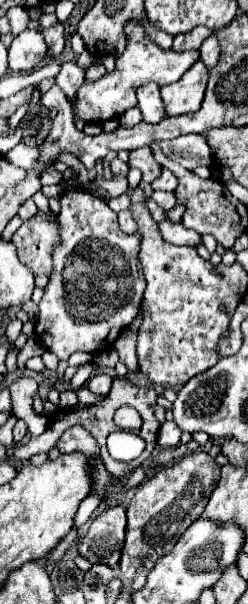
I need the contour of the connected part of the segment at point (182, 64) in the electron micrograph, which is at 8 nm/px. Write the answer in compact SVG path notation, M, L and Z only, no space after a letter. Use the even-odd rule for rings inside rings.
M128 20L124 24L124 34L126 34L126 50L116 60L114 72L102 76L96 82L84 82L78 90L74 110L86 122L102 124L110 118L120 118L128 108L136 106L136 88L138 86L144 86L148 82L158 82L158 86L172 84L200 58L198 50L186 50L186 52L162 50L156 42L152 42L148 38L142 22L136 22L136 20Z

